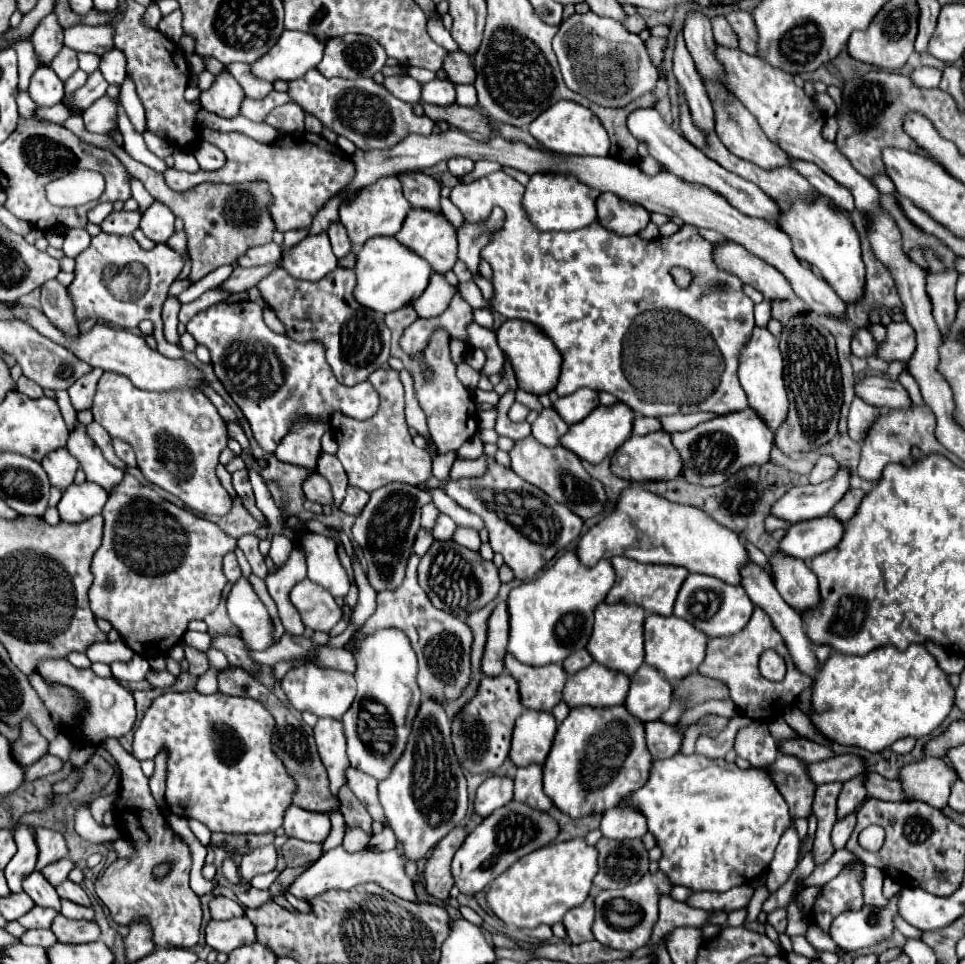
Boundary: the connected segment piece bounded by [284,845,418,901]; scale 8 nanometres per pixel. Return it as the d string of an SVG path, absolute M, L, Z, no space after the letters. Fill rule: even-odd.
M342 845L334 847L330 851L326 851L310 869L306 869L302 875L298 875L284 891L298 897L298 899L314 899L318 895L322 895L328 889L352 889L360 883L366 881L374 881L380 887L388 889L390 893L408 899L408 901L418 901L414 887L412 887L412 879L406 875L404 871L404 863L398 857L398 851L384 851L384 853L374 853L370 849L362 849L358 853L348 853Z

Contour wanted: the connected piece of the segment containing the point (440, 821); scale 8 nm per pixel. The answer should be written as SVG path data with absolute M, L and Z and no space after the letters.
M426 697L420 703L406 749L390 775L378 783L378 797L396 839L404 843L404 851L412 861L424 857L466 817L466 777L452 749L450 719L436 699Z

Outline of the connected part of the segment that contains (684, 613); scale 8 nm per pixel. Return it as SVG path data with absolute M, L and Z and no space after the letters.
M688 575L680 587L680 593L674 605L676 617L690 621L696 629L706 633L708 637L728 637L728 635L740 633L750 621L752 611L754 611L754 605L750 603L750 597L742 587L734 587L706 575Z

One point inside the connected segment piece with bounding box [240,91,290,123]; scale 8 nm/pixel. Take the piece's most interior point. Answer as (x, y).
(256, 110)

